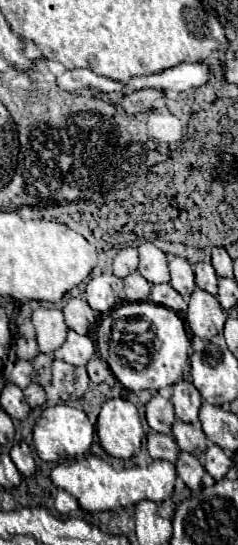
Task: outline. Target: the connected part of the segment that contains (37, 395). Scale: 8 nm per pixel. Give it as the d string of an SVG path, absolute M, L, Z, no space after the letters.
M33 382L31 386L27 386L27 388L23 390L23 394L25 394L25 398L27 398L27 402L29 402L31 408L45 404L45 390L43 390L43 386L37 384L37 382Z

